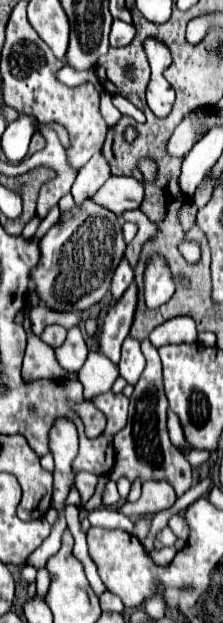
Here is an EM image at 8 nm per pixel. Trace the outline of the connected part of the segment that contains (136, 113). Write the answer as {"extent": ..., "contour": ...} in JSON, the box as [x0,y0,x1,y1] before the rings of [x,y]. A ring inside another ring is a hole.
{"extent":[112,94,146,123],"contour":[[[115,94],[112,96],[112,102],[116,105],[116,107],[118,107],[118,110],[122,113],[122,115],[131,116],[139,123],[144,123],[146,121],[146,117],[143,112],[137,107],[134,107],[128,99]]]}

